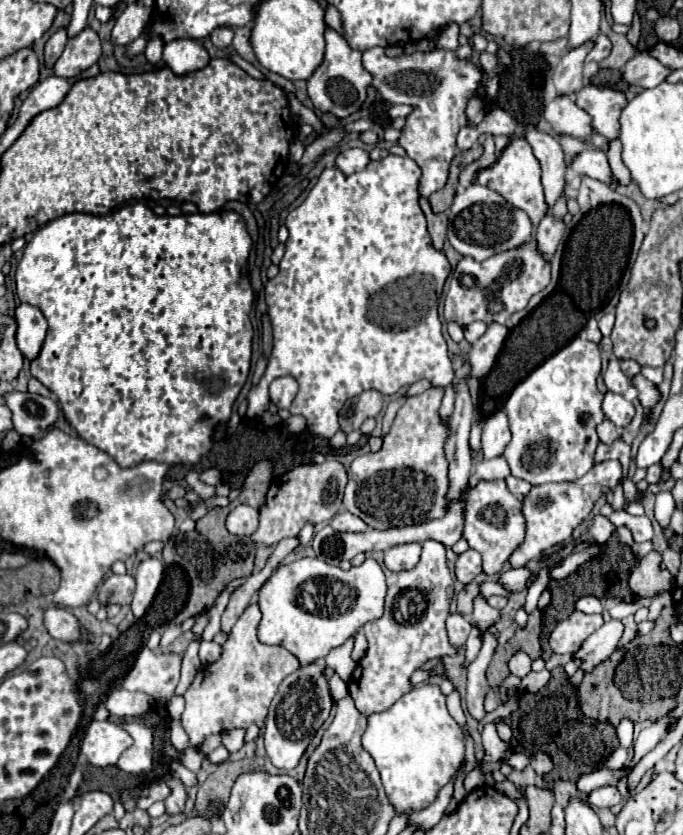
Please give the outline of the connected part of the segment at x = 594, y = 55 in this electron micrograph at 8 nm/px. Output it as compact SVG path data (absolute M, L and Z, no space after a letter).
M598 35L596 39L594 39L594 47L590 49L590 53L588 53L588 57L586 57L586 61L602 61L602 59L606 59L606 35Z

